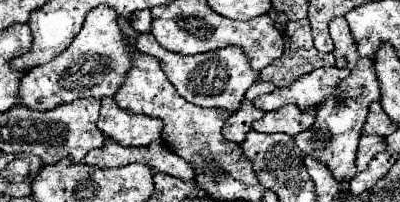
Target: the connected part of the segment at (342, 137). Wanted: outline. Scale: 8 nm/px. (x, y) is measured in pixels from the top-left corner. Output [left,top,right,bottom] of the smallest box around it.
[295,17,381,179]

